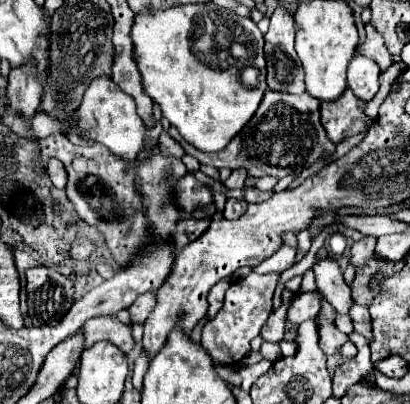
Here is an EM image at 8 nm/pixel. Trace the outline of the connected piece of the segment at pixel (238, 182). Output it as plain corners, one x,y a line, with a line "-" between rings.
233,171
231,177
229,177
227,181
221,181
221,183
223,183
223,187
227,187
227,189
243,189
245,179
247,179
247,173
245,173
245,171

